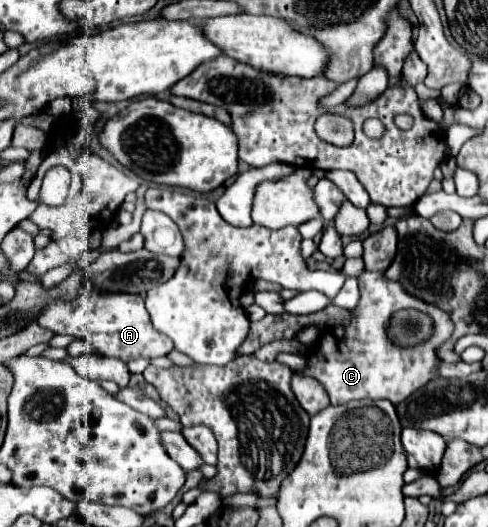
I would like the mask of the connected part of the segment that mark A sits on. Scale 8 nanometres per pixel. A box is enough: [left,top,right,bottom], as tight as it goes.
[40,284,174,362]

